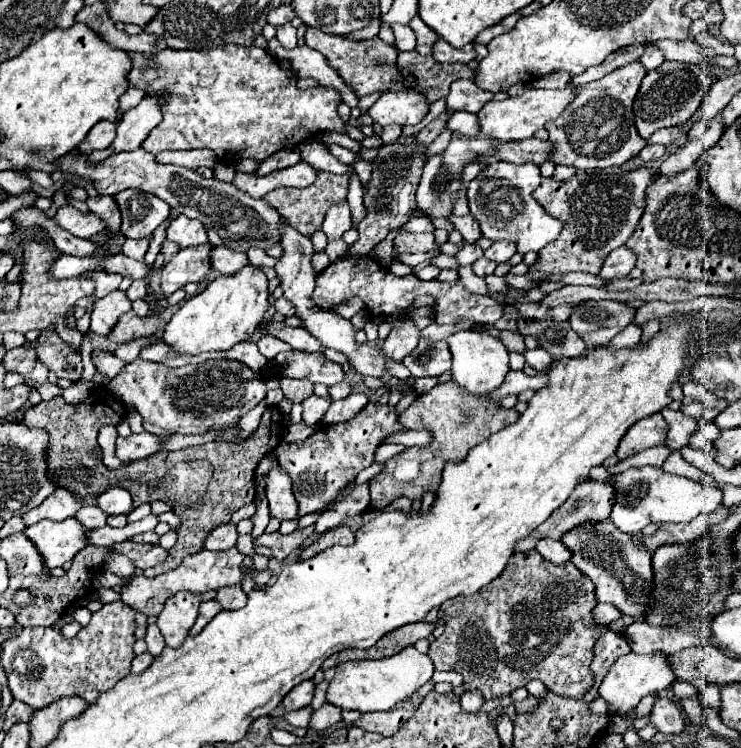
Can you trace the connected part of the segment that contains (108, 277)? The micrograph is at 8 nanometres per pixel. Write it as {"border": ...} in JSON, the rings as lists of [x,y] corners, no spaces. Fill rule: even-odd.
{"border":[[[90,272],[90,274],[86,274],[86,276],[96,282],[94,302],[100,300],[100,296],[104,296],[104,294],[116,290],[116,288],[120,286],[120,282],[122,282],[122,276],[118,276],[118,274],[108,274],[108,272],[94,272],[94,274]]]}

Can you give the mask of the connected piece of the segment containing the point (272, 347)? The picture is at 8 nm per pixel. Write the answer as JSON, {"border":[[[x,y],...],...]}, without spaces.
{"border":[[[262,336],[262,338],[258,340],[258,350],[260,350],[262,356],[266,356],[268,360],[272,360],[272,358],[276,358],[276,354],[288,352],[290,346],[288,346],[286,342],[274,338],[274,336]]]}

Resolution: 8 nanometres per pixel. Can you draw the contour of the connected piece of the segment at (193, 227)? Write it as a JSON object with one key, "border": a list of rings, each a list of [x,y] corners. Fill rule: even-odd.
{"border":[[[180,214],[176,220],[172,220],[170,228],[168,228],[168,240],[178,238],[180,240],[180,248],[190,248],[190,246],[198,246],[208,242],[206,230],[202,226],[202,222],[184,218],[184,214]]]}

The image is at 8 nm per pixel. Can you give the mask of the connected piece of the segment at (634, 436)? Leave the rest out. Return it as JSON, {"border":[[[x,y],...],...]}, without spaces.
{"border":[[[652,414],[652,418],[644,418],[628,430],[628,434],[620,442],[620,450],[616,450],[618,460],[624,460],[628,456],[634,456],[640,450],[646,450],[650,446],[660,446],[666,442],[668,424],[662,418],[662,414]]]}

